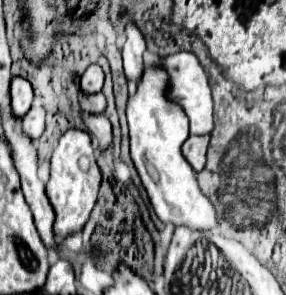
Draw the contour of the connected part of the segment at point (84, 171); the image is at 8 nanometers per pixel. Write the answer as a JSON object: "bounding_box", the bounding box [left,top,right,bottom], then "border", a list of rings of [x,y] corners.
{"bounding_box":[46,129,102,237],"border":[[[68,129],[60,137],[60,141],[50,157],[50,181],[46,185],[46,195],[56,213],[54,227],[52,227],[56,237],[68,237],[76,231],[82,231],[82,227],[88,221],[88,215],[96,203],[100,179],[102,177],[100,177],[100,169],[98,169],[96,157],[94,157],[92,137],[86,131]]]}

